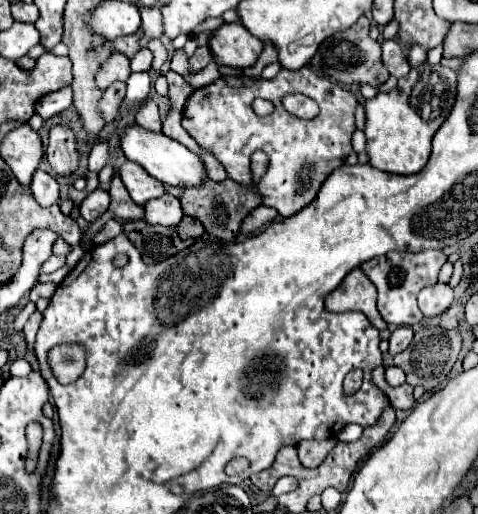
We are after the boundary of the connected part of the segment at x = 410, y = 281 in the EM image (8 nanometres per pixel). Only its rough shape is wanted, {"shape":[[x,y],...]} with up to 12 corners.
{"shape":[[441,250],[389,252],[361,264],[387,324],[421,322],[421,288],[437,282]]}

